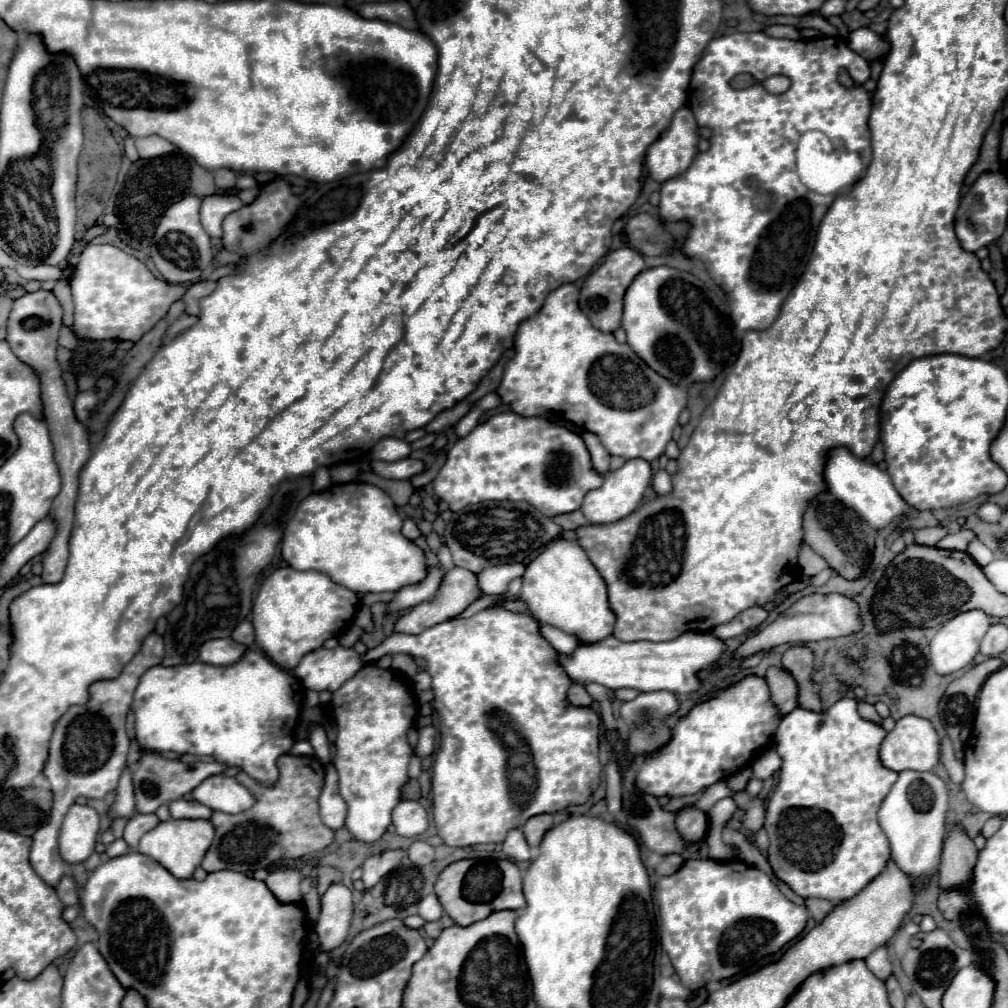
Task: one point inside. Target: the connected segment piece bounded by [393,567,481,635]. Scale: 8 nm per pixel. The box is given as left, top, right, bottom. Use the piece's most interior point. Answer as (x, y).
(458, 589)

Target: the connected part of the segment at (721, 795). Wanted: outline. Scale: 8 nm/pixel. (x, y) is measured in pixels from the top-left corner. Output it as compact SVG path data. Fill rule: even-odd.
M717 781L717 783L713 783L711 787L705 789L705 793L701 795L701 799L697 801L697 807L703 809L703 811L707 811L707 809L711 809L717 801L725 799L725 795L729 795L727 783L725 783L725 781Z

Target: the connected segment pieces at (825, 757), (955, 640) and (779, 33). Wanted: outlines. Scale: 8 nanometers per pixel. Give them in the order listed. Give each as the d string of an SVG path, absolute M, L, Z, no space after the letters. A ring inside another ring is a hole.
M843 697L841 701L837 701L833 707L829 707L827 711L823 713L815 713L815 711L807 711L807 709L801 709L797 707L793 713L785 715L779 723L779 729L775 733L775 739L773 739L773 749L781 755L783 759L783 765L781 765L781 773L779 773L779 783L767 803L767 817L765 817L765 829L769 833L769 863L771 867L775 869L775 873L779 875L781 881L785 881L797 895L801 897L821 897L821 899L827 899L827 901L845 901L845 899L851 899L853 895L857 895L873 877L877 877L883 869L885 869L885 863L889 859L889 841L885 837L885 833L881 831L879 827L879 821L877 821L877 809L881 805L881 801L885 799L885 795L889 793L891 785L897 781L897 773L895 771L889 771L881 765L879 761L879 745L881 741L885 739L887 731L881 729L881 725L875 725L871 721L865 721L859 717L857 713L857 701L855 699L847 699Z
M963 611L949 619L931 639L931 665L939 675L967 667L979 651L979 643L991 625L983 611Z
M773 25L765 31L771 37L783 37L783 39L801 39L801 33L797 27L791 25Z

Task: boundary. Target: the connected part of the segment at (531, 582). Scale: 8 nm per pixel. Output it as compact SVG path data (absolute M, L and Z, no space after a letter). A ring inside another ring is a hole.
M557 537L547 543L547 547L525 567L523 587L519 599L527 603L539 621L559 627L565 633L577 635L585 643L601 641L613 633L615 615L607 603L607 587L601 573L577 541Z

